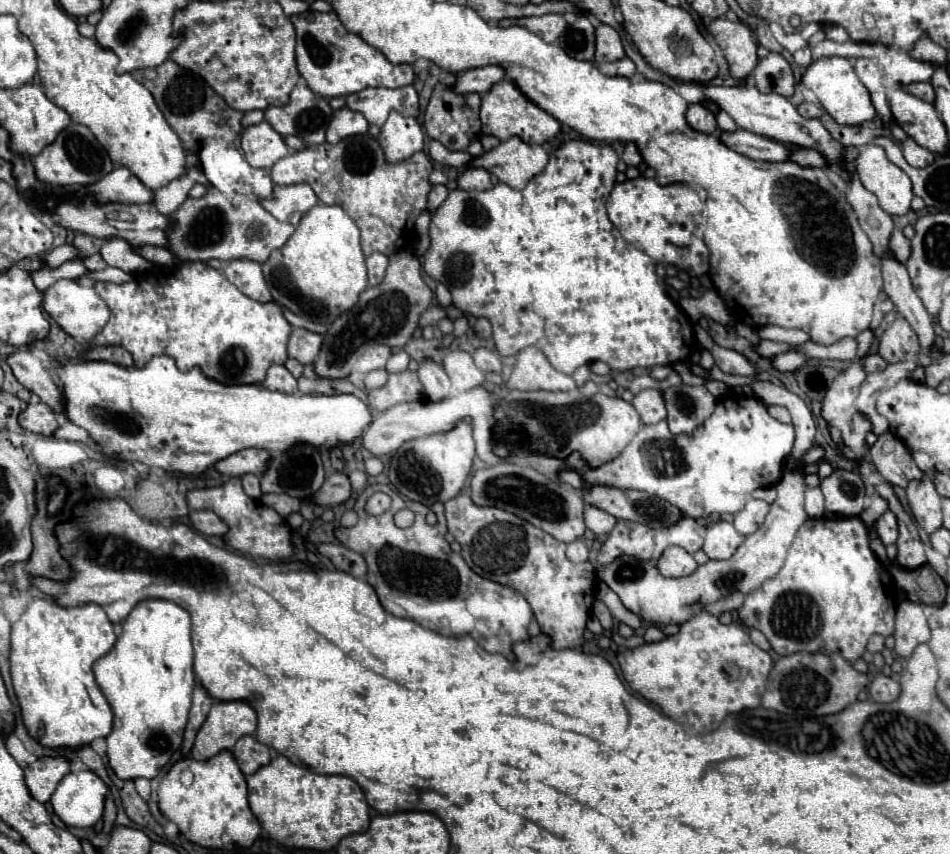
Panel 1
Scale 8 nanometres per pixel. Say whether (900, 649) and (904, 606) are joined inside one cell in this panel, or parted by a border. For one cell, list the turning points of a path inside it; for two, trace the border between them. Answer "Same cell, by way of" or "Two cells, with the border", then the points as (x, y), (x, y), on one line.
Same cell, by way of (907, 647), (918, 627)

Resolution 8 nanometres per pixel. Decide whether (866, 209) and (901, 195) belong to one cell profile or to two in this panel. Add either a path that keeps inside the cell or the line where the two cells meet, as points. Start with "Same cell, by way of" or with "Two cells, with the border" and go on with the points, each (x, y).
Two cells, with the border (858, 148), (858, 157), (855, 159), (854, 168), (863, 187), (867, 191), (874, 193), (879, 200), (879, 205), (895, 218)

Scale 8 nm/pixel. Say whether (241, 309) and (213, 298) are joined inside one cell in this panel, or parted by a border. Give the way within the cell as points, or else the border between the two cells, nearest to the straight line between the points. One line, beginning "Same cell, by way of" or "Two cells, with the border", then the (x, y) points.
Same cell, by way of (227, 308)

